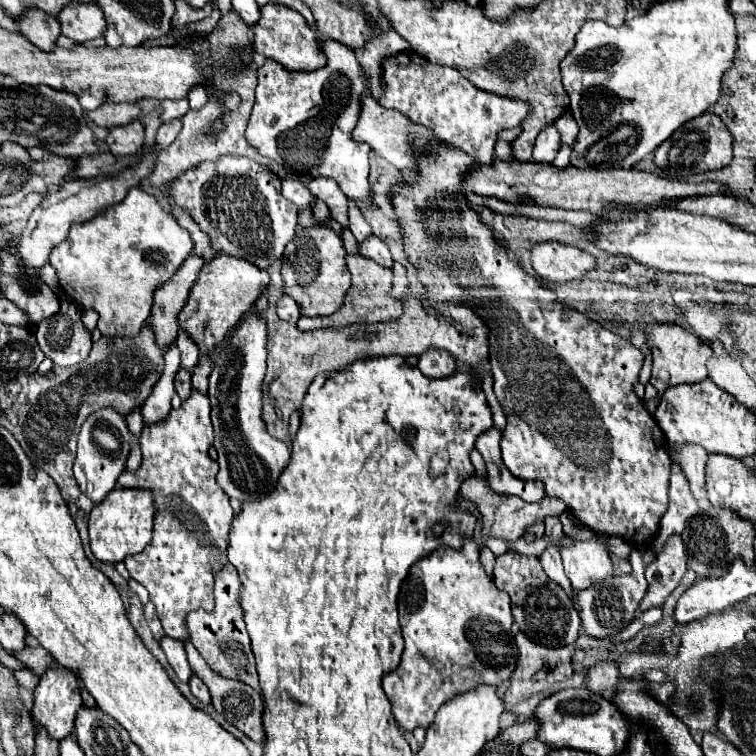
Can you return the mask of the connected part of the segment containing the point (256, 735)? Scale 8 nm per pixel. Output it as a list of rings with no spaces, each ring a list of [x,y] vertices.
[[[184,640],[184,650],[186,650],[188,662],[190,662],[194,674],[200,676],[200,680],[210,688],[212,706],[216,708],[216,712],[222,714],[222,716],[224,716],[232,726],[236,726],[240,732],[244,732],[250,740],[262,742],[262,740],[264,740],[264,726],[262,726],[262,698],[260,698],[260,694],[258,694],[254,688],[250,688],[250,686],[246,686],[246,684],[238,682],[238,680],[228,680],[228,678],[222,678],[222,676],[214,674],[214,672],[208,668],[208,664],[204,662],[204,658],[196,652],[196,648],[192,646],[190,640]]]

